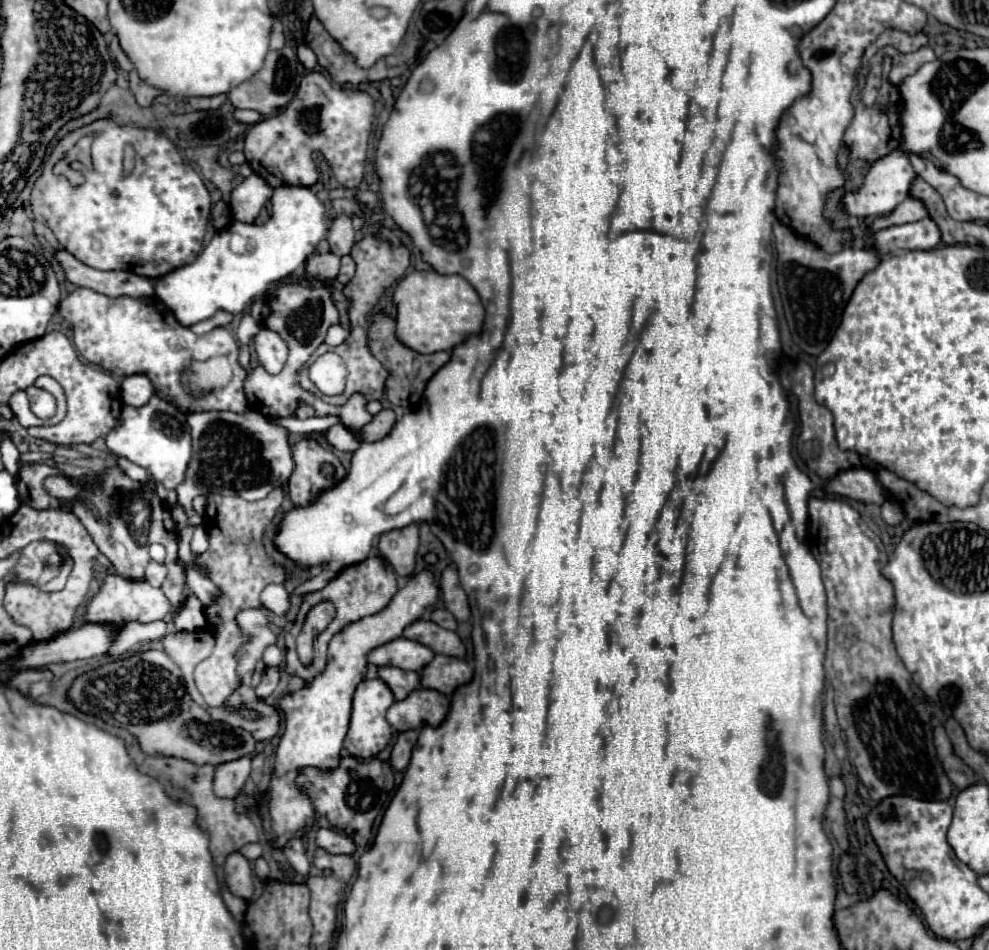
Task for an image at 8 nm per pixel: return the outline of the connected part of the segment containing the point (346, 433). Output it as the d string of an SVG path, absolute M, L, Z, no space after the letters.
M332 426L330 430L326 430L326 438L334 448L346 450L346 452L354 452L360 446L346 426Z

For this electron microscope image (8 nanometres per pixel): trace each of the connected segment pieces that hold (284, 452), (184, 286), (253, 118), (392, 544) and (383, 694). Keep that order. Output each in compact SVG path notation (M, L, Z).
M200 412L188 414L188 426L192 428L192 460L186 470L186 478L176 486L178 504L186 510L188 524L198 526L203 518L192 510L192 500L200 494L210 494L212 488L230 488L232 496L240 496L248 502L266 498L276 486L284 486L292 474L292 452L288 442L288 430L274 426L258 412Z
M282 186L274 190L272 196L272 216L266 224L244 224L234 220L228 228L218 230L216 236L210 240L208 248L192 262L190 266L180 266L172 270L172 274L166 274L164 278L158 278L156 284L156 296L176 314L176 320L184 326L202 322L210 316L214 316L216 310L228 310L232 314L238 314L244 310L244 306L256 302L268 288L268 284L292 274L300 268L300 264L306 262L310 254L314 254L316 244L326 236L332 216L326 214L322 202L316 198L316 194L308 188L294 188L294 186Z
M234 110L234 120L242 124L256 124L260 120L260 114L254 110Z
M410 524L400 530L390 530L380 536L380 554L390 562L398 576L410 576L416 564L418 552L418 526Z
M380 678L376 680L362 680L354 692L352 698L352 714L350 714L350 728L344 740L344 748L356 756L356 758L372 758L378 752L382 752L386 748L386 744L392 738L392 726L388 726L384 714L388 710L388 706L392 706L394 698L392 692L388 690L388 686L384 682L380 682Z

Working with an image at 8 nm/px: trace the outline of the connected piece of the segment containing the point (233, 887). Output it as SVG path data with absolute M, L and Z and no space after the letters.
M232 852L226 858L224 864L224 880L228 890L242 898L242 900L250 900L254 894L254 884L252 884L252 868L250 862L240 854L240 852Z

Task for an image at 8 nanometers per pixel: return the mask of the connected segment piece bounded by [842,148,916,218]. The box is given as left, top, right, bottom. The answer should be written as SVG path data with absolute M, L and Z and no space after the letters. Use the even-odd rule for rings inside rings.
M898 148L892 154L876 160L870 172L866 174L866 184L856 194L846 194L842 204L852 216L866 218L866 216L876 216L876 214L888 214L910 196L910 186L914 178L916 178L916 172L908 160L908 152Z

